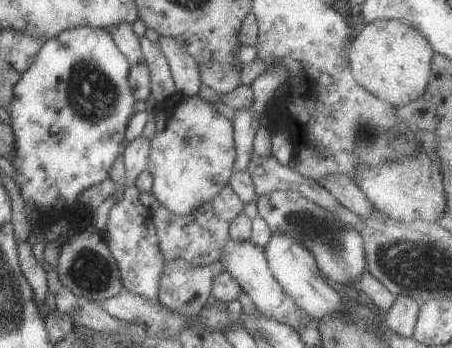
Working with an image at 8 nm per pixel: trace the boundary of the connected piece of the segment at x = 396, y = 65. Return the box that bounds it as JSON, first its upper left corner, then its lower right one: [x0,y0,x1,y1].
[348,19,434,107]

